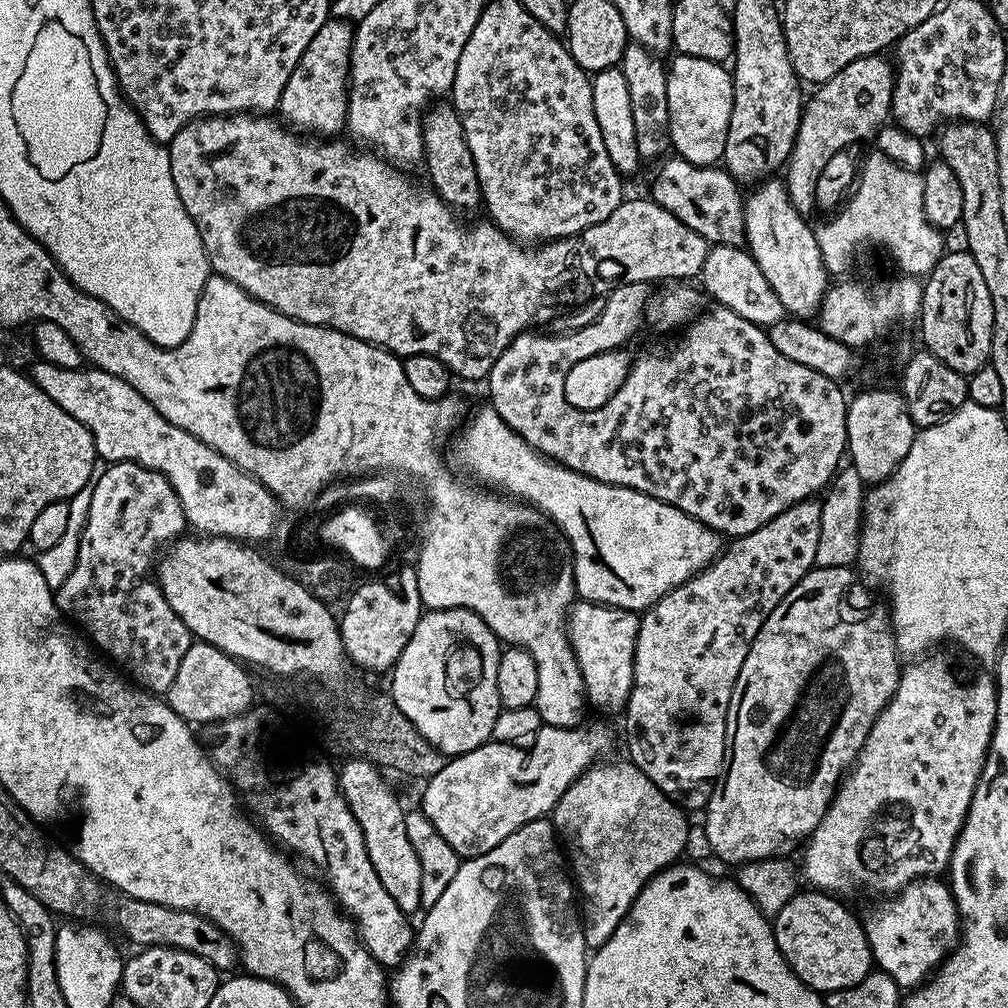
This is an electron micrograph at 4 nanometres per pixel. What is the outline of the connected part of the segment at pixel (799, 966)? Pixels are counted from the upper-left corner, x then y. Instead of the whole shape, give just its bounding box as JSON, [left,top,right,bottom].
[774,890,874,994]

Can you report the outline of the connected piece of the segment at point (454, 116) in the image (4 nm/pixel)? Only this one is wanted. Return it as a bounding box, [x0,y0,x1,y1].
[424,103,481,213]

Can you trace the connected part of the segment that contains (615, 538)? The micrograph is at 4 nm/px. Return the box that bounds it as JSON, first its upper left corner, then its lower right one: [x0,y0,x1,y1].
[455,406,720,610]

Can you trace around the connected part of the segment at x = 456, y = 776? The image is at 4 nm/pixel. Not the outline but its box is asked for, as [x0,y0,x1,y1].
[422,724,612,858]

